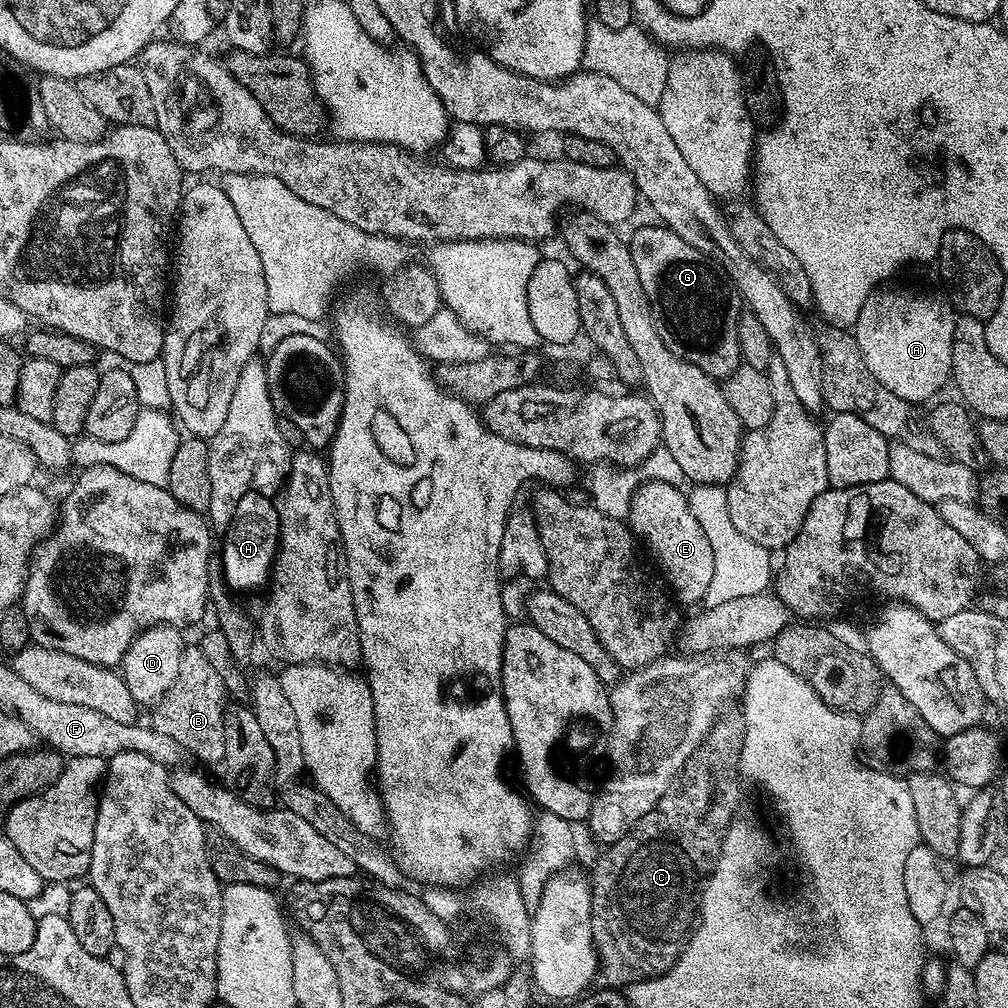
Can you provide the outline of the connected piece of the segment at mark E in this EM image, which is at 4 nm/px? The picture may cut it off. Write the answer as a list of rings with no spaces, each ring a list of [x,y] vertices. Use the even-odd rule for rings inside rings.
[[[645,481],[632,496],[628,524],[656,558],[677,601],[681,605],[701,603],[714,578],[714,552],[702,526],[691,513],[687,493],[674,484]]]

